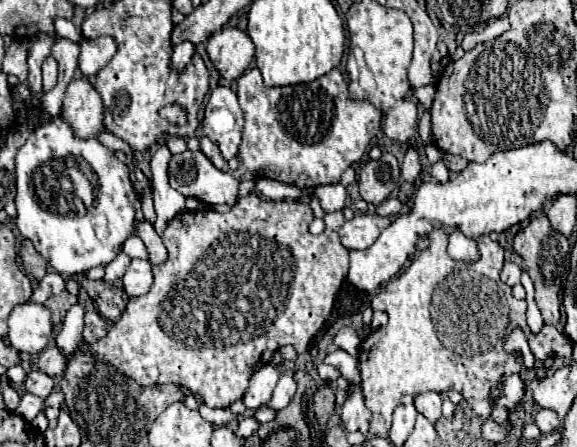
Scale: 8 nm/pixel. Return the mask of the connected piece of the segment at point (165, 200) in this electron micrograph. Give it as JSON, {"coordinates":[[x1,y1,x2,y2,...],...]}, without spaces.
{"coordinates":[[161,145,155,155,151,157,151,189,153,189,153,199,155,199,155,231,163,235,165,227,169,221,173,221,179,213,185,211,185,197,179,195,175,189,169,187,167,181,167,163,171,159,171,153,165,145]]}

